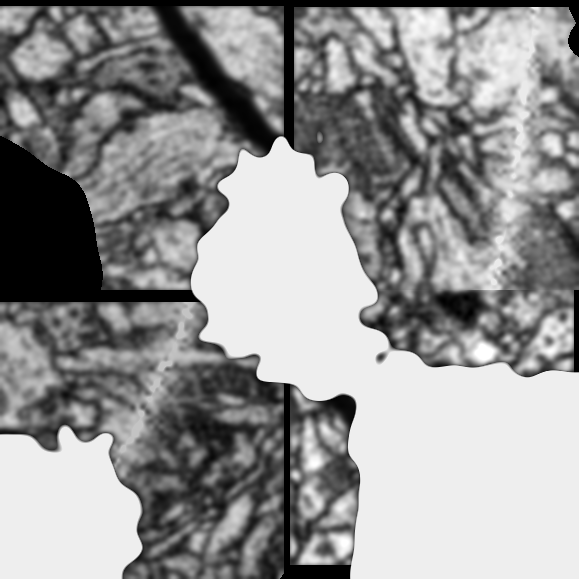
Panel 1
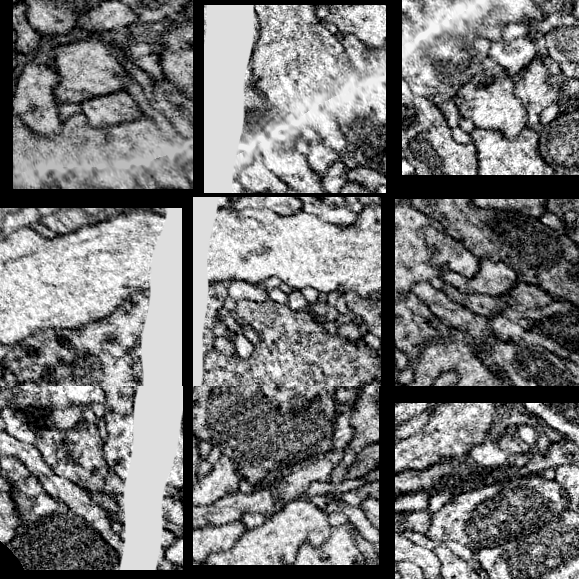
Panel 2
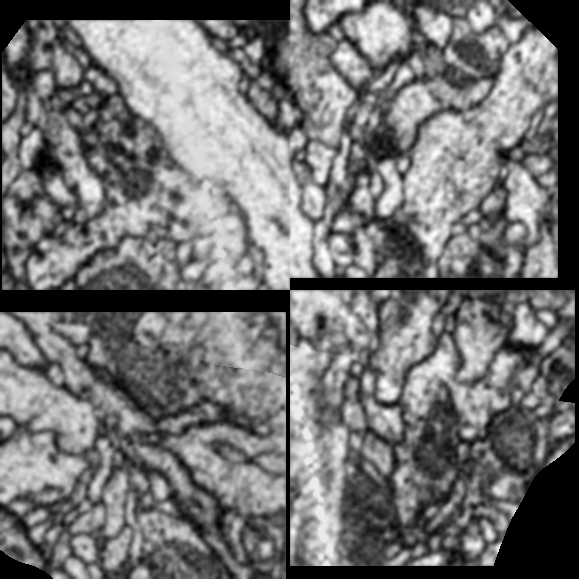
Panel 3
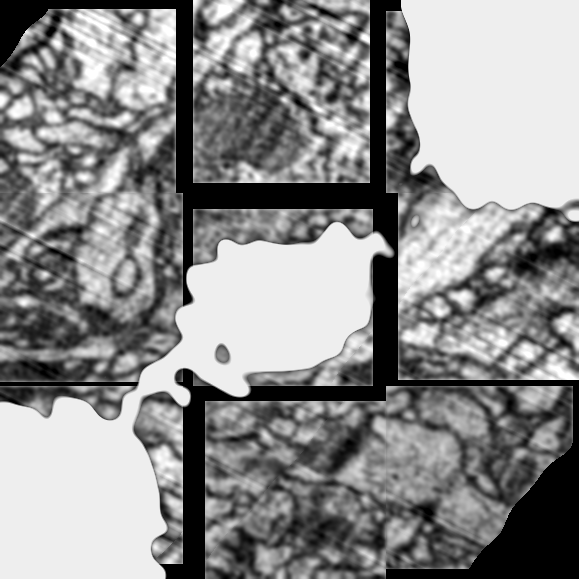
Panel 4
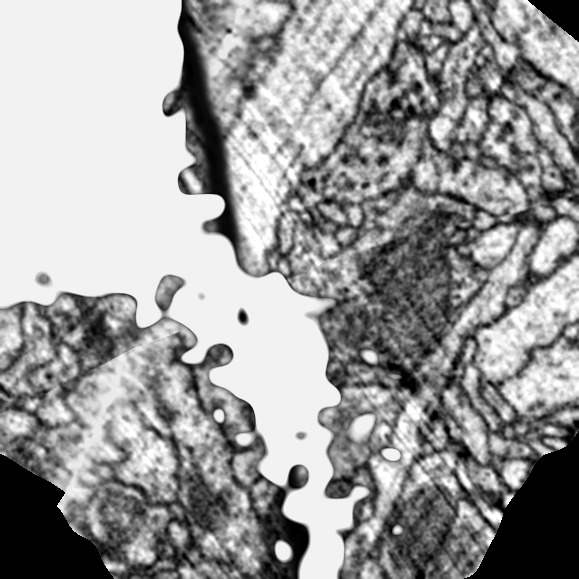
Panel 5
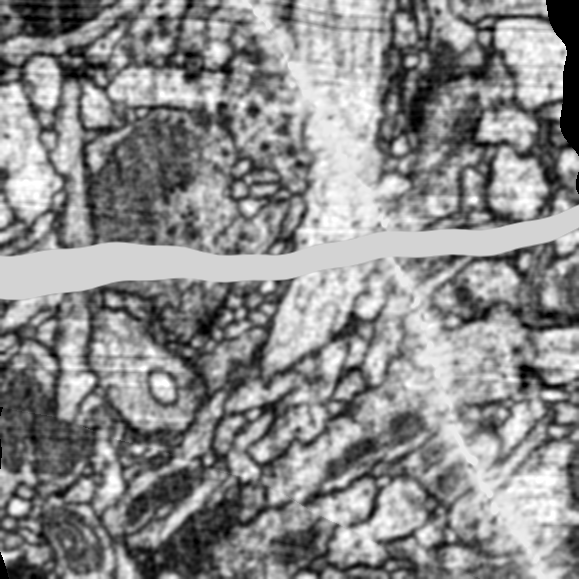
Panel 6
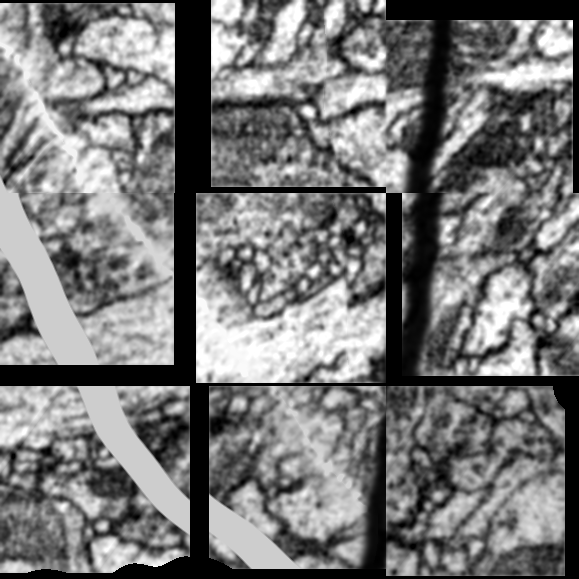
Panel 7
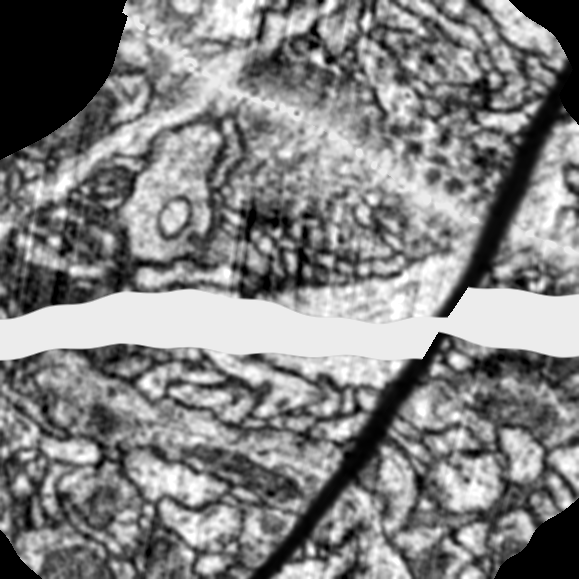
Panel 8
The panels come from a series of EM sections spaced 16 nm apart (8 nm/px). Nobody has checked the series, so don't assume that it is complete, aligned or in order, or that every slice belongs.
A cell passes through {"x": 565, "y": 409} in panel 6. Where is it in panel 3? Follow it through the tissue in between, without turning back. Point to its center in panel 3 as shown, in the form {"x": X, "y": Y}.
{"x": 536, "y": 165}

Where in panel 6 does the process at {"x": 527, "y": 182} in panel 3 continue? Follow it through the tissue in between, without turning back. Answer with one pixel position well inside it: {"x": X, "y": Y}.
{"x": 525, "y": 413}

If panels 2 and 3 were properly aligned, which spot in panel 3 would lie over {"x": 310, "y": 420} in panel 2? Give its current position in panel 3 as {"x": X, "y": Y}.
{"x": 170, "y": 386}

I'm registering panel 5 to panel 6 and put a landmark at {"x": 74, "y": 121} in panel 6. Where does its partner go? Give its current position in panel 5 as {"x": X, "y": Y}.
{"x": 505, "y": 267}

